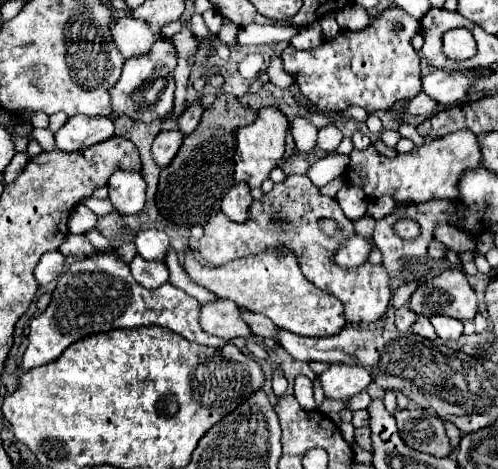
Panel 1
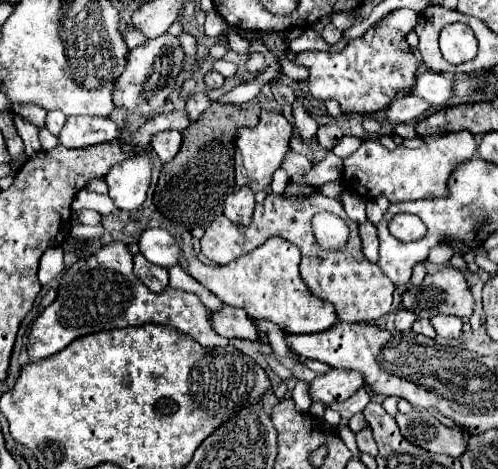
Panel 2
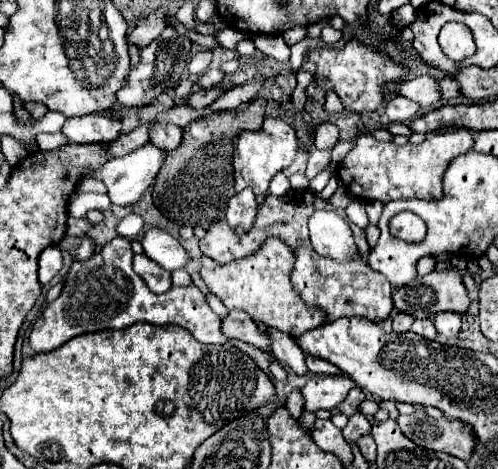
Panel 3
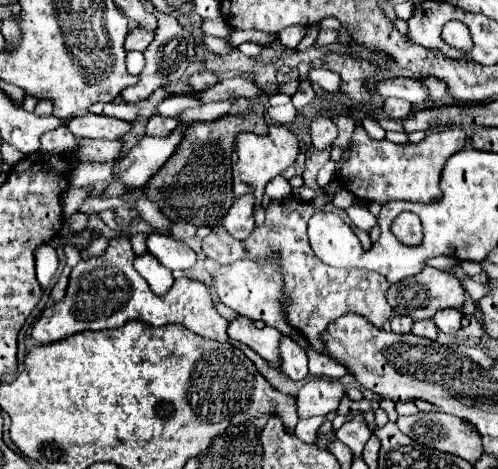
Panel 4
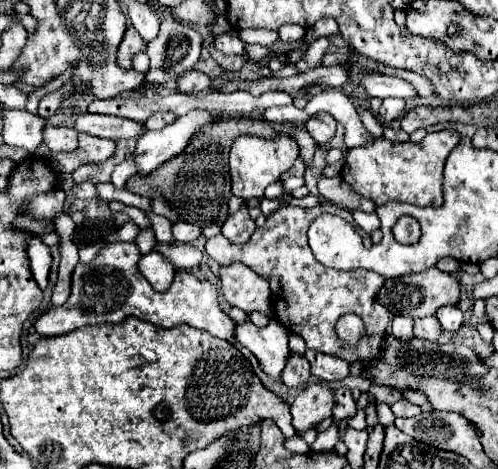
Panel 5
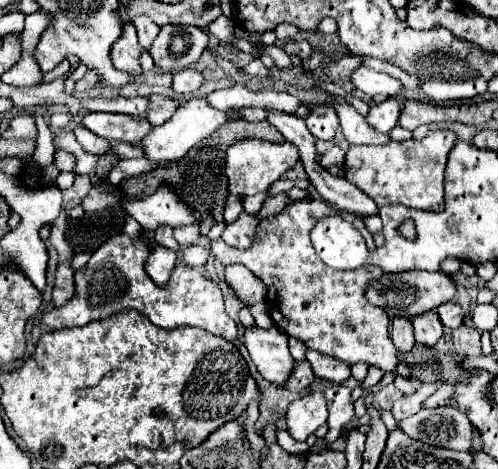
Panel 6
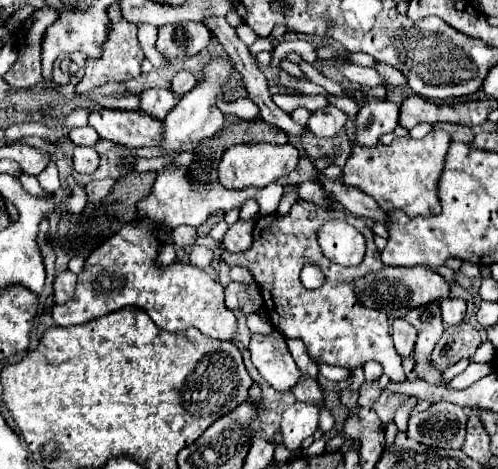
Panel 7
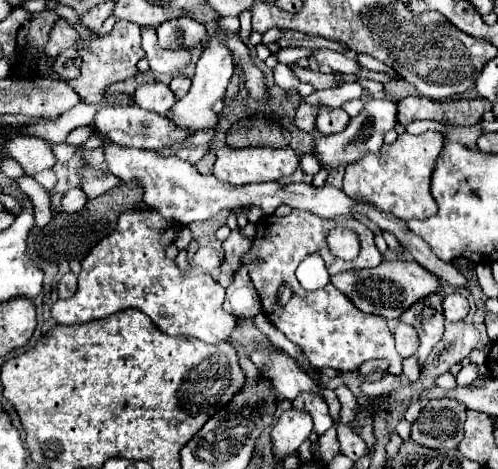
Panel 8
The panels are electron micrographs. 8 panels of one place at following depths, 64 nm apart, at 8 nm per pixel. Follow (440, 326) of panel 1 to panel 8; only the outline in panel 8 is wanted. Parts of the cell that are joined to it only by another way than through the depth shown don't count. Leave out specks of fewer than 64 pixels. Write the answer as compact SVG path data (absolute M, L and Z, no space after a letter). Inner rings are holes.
M456 292L456 294L450 294L450 296L444 296L444 302L442 302L442 308L444 308L444 318L450 320L450 322L458 322L458 320L464 320L470 306L468 306L468 300L464 294Z

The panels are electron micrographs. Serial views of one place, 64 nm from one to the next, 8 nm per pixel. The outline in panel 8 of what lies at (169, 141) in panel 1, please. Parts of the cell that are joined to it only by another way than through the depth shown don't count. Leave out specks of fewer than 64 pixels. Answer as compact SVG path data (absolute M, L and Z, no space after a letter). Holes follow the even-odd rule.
M160 82L142 84L136 88L136 94L134 94L134 104L138 104L144 110L156 112L160 116L166 116L174 102L176 102L176 98L174 98L172 90Z

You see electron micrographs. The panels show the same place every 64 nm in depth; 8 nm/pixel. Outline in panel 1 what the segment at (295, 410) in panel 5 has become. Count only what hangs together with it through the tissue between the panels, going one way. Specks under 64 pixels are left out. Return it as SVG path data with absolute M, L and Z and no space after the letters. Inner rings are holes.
M338 362L330 364L330 368L322 372L318 378L322 382L326 398L334 398L334 400L352 398L372 382L372 376L364 366L338 364Z

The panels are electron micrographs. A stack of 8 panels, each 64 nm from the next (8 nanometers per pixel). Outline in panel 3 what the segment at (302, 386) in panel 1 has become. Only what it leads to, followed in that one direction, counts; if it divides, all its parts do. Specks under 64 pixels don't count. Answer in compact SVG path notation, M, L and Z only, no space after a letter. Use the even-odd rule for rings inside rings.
M292 390L288 400L286 400L286 406L288 406L288 410L290 410L290 414L294 418L300 418L302 412L304 412L304 396L302 396L302 392L300 390Z

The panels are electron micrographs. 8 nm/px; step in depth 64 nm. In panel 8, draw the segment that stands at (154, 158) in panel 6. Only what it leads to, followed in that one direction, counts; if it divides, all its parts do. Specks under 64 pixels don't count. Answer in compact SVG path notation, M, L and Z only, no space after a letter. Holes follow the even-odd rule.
M216 34L216 38L212 38L208 44L204 44L204 52L202 52L202 56L200 56L200 60L198 60L198 64L196 64L196 74L194 74L194 78L192 78L190 92L188 92L184 98L180 98L180 100L172 106L168 118L170 118L178 128L186 130L188 134L196 134L196 132L200 132L200 130L202 130L202 132L216 130L220 116L212 110L212 106L214 106L214 102L218 102L218 100L224 98L224 92L226 92L226 86L228 86L232 74L234 74L232 56L230 56L228 48L224 48L222 36Z

